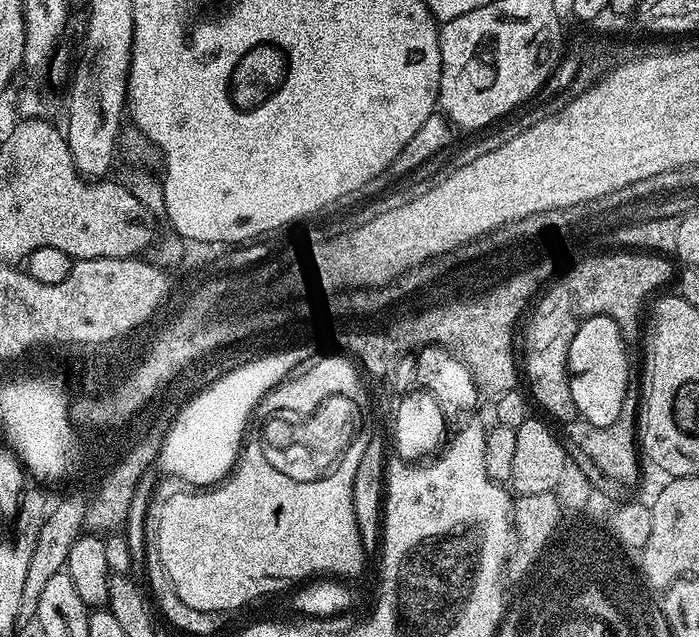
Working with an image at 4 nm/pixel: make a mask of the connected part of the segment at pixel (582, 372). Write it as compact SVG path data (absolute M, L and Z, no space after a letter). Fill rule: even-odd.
M595 316L584 320L578 326L578 334L574 336L576 344L570 345L570 366L576 372L576 380L572 380L571 392L576 392L576 406L579 419L584 419L585 425L594 428L608 428L618 414L622 414L622 406L628 396L628 348L626 337L620 333L620 328L608 316Z

